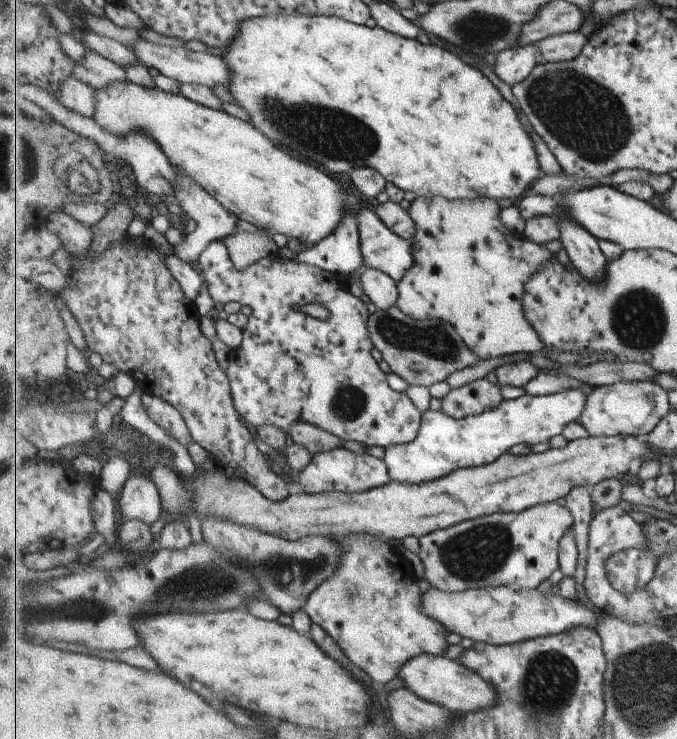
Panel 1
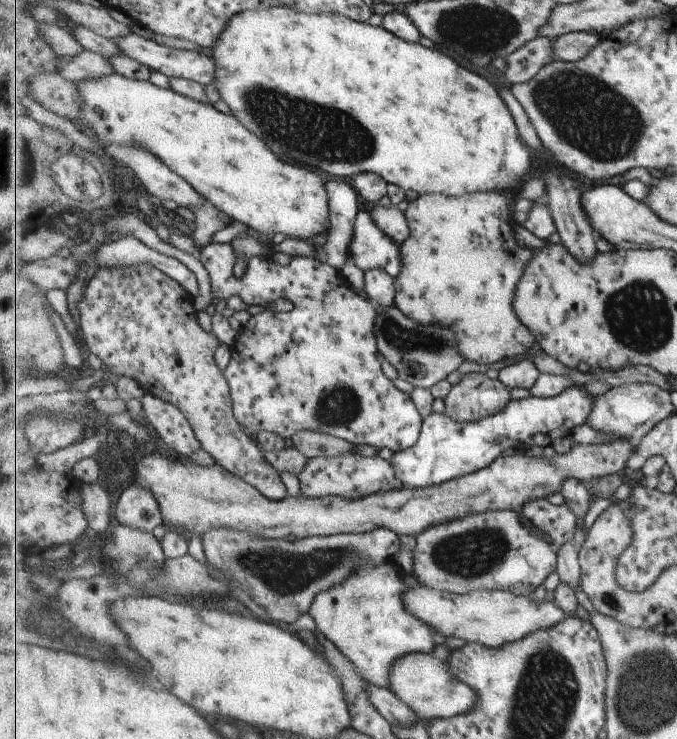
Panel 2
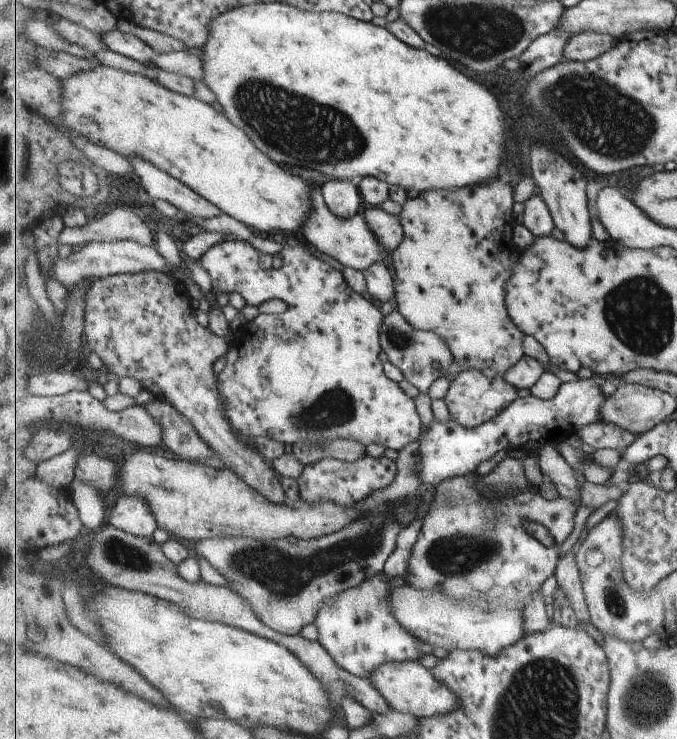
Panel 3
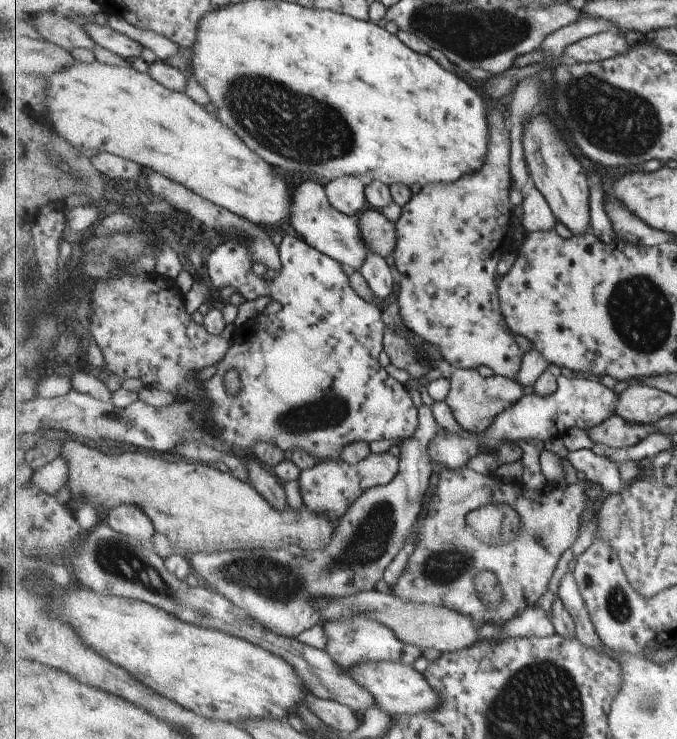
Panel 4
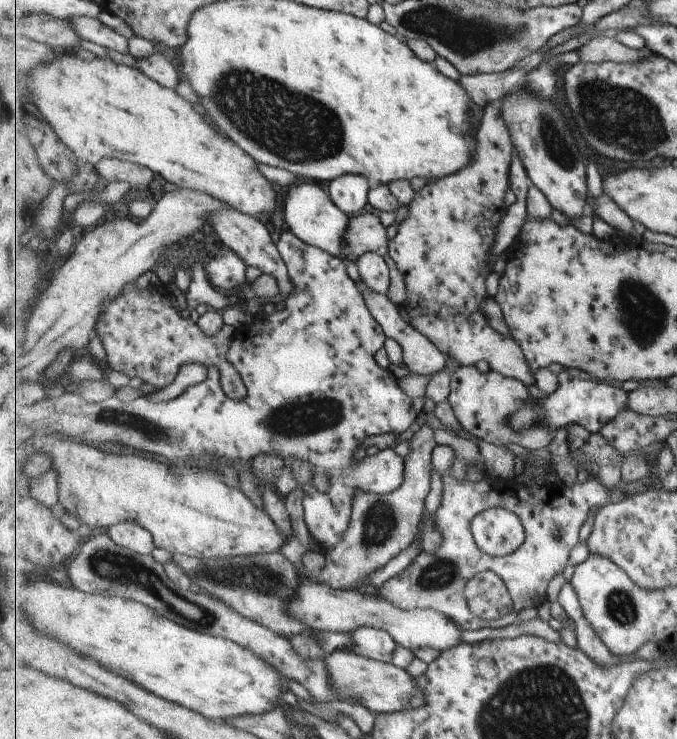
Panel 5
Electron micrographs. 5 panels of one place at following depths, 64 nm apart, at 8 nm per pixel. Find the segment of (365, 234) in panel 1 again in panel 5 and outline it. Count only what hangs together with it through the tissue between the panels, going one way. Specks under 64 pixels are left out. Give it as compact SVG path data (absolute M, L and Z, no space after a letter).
M305 182L298 185L288 185L286 188L286 195L282 202L282 214L284 221L291 228L301 240L304 240L310 245L322 248L332 254L333 256L343 257L342 248L344 245L344 234L349 226L350 214L340 209L330 197L327 191L323 191L319 184L315 182Z

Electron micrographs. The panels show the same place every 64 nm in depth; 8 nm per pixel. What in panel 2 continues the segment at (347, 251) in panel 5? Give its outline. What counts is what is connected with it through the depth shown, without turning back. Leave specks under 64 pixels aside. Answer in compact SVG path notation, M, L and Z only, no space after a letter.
M390 205L388 207L376 206L371 211L373 222L397 244L404 245L411 238L411 224L407 222L405 212L399 207Z

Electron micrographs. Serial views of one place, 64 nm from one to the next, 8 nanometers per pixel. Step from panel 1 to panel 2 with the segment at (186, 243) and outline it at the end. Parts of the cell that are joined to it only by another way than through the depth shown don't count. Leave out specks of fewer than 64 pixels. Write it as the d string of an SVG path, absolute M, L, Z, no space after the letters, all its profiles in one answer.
M203 202L201 206L191 206L189 208L195 216L195 229L190 236L192 244L197 247L199 254L204 248L211 246L211 236L215 232L223 230L233 222L231 216L221 212L219 208L213 206L213 202Z

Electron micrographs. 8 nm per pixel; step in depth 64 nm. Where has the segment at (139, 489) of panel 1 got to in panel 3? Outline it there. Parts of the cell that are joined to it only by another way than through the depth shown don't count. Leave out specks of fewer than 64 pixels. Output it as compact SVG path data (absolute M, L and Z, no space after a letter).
M139 496L120 497L111 506L108 524L134 536L152 538L157 530L157 518L151 504Z

